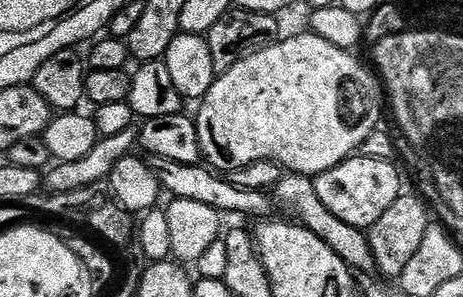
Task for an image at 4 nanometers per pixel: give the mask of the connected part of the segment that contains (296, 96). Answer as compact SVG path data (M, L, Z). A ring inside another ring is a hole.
M309 31L298 33L295 37L285 37L283 36L281 39L275 41L267 49L261 49L252 55L248 55L243 61L236 63L230 68L227 73L218 73L214 78L214 85L208 90L205 97L201 99L200 104L197 106L199 109L198 113L196 112L196 120L198 122L202 155L215 170L233 171L242 169L245 165L251 165L257 161L277 161L283 170L291 173L317 175L328 171L332 167L336 167L341 161L347 161L350 157L355 156L361 150L364 139L368 139L368 135L372 135L372 131L379 128L381 121L378 120L382 117L382 105L384 109L384 93L380 88L379 78L371 70L370 74L354 58L355 54L351 50L332 47L332 43L328 43L328 39L320 39L320 35Z

